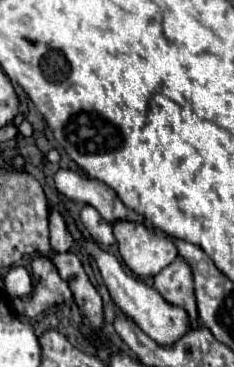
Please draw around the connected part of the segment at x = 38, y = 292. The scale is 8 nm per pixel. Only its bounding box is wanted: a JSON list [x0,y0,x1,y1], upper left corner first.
[16,256,72,318]

